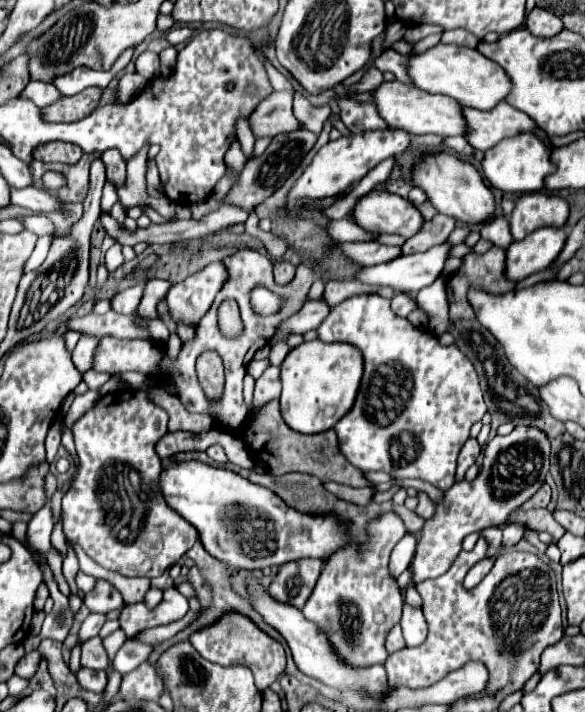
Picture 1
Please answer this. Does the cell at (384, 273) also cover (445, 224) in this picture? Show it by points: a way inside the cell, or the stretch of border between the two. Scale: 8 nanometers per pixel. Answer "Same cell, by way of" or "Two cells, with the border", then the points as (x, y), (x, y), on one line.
Two cells, with the border (401, 255), (426, 252), (427, 250), (429, 250), (429, 248), (433, 248), (433, 246), (438, 246), (439, 244), (446, 243)

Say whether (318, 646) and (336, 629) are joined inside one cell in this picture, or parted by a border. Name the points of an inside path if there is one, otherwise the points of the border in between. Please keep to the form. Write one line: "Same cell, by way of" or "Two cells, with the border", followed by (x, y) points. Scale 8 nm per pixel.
Two cells, with the border (302, 610), (307, 620), (314, 622), (319, 627), (319, 630), (326, 631), (334, 653), (348, 667), (363, 669), (364, 667), (384, 665)

